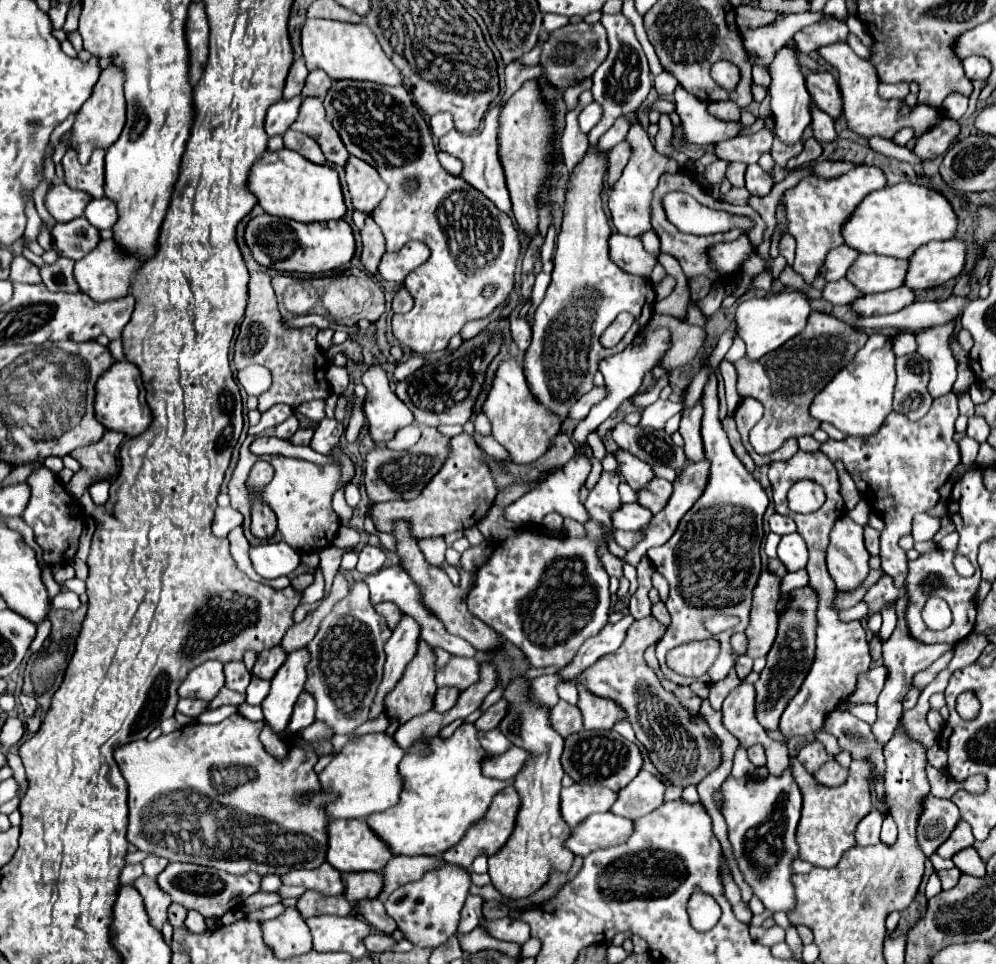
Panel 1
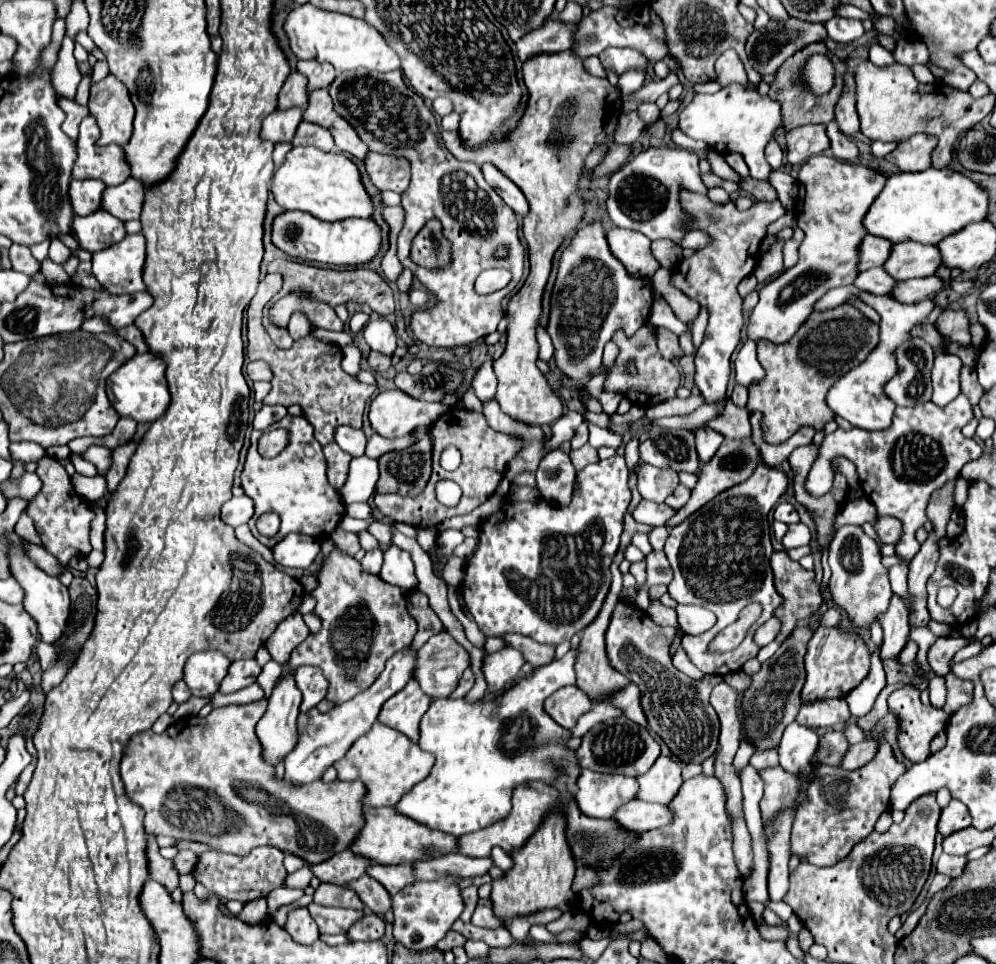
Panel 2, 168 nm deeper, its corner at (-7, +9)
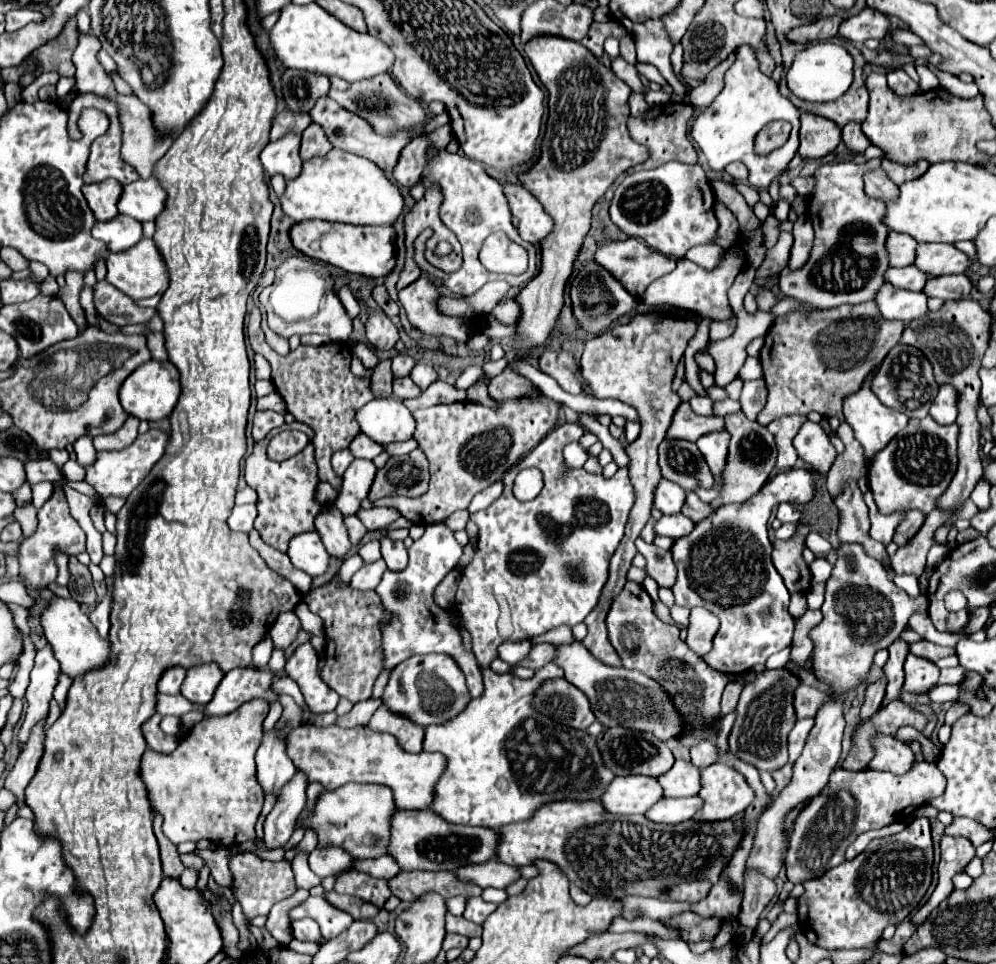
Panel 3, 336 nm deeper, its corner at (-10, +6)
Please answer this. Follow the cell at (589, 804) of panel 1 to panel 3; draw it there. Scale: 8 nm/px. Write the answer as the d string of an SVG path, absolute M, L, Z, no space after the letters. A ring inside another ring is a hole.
M615 776L611 786L601 794L599 802L611 814L633 816L645 814L657 800L663 798L663 790L655 778L649 776Z

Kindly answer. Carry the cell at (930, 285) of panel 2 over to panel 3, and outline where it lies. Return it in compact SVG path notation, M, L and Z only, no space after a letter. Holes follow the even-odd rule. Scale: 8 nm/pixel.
M963 274L929 278L927 286L923 288L923 292L929 298L941 298L941 300L959 300L959 298L969 296L971 290L973 290L973 284Z

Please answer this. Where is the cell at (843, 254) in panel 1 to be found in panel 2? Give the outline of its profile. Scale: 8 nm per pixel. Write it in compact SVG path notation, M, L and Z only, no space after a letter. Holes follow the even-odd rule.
M876 235L864 237L864 243L860 245L860 271L884 265L890 257L890 251L892 251L892 241Z

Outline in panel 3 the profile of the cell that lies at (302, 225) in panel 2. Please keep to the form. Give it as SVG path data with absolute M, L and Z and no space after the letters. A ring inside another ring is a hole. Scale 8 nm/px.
M325 220L297 222L289 230L289 238L301 254L367 278L383 278L395 266L393 236L395 232L391 226L353 226L353 224L331 224Z

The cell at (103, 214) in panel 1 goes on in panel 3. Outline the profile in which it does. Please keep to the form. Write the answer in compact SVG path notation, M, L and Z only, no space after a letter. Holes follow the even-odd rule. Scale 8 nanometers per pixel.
M139 178L127 186L123 186L123 194L117 202L119 214L131 216L139 222L155 220L155 216L163 210L165 190L159 186L155 178Z

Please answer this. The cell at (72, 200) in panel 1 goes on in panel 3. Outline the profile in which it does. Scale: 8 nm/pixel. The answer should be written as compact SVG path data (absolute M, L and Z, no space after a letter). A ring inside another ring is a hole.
M109 178L97 184L85 184L83 196L91 206L97 220L111 220L117 216L117 200L121 196L121 186L117 180Z

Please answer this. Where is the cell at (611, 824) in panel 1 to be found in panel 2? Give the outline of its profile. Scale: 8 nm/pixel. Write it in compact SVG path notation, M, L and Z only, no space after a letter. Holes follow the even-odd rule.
M634 799L632 803L626 803L620 807L620 811L614 815L618 823L622 823L628 831L650 831L656 827L662 827L672 821L672 811L668 805L660 803L646 803L640 799Z

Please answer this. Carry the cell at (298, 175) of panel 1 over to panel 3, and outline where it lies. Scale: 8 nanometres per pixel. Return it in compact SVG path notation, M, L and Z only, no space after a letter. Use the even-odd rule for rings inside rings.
M331 150L327 158L311 158L303 162L299 178L287 182L283 196L279 198L281 208L295 222L319 218L327 222L345 224L393 224L403 208L399 188L391 184L383 170L379 170L367 158Z

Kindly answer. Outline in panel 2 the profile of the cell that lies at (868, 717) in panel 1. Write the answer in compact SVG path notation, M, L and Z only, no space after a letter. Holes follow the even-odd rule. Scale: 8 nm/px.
M874 649L872 653L872 669L868 673L868 677L860 683L860 687L852 689L852 693L846 695L846 703L852 711L852 715L856 717L864 717L866 713L870 713L876 697L880 695L880 691L886 685L886 673L880 661L880 649Z

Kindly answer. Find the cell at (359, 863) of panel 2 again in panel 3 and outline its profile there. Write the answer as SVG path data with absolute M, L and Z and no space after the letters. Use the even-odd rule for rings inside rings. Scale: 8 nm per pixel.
M379 856L379 858L369 858L369 860L355 860L351 868L347 868L345 872L351 872L351 870L359 870L375 878L393 878L401 868L395 864L391 856Z

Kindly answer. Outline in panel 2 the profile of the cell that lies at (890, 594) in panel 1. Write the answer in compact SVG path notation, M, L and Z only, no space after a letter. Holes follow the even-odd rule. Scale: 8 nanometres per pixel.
M894 595L888 611L880 615L880 625L884 629L884 643L880 647L880 657L882 659L896 659L904 645L908 643L908 609L904 603Z

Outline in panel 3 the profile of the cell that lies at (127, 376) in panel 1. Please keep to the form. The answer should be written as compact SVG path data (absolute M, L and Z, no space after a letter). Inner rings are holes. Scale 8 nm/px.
M165 360L165 362L145 362L143 366L135 368L127 380L123 382L123 386L119 388L119 398L121 398L121 406L129 416L135 416L139 420L147 420L147 422L157 422L161 418L167 418L179 398L179 372L177 368Z

